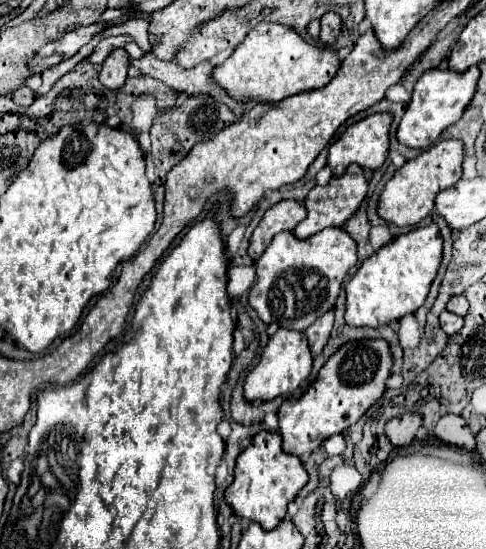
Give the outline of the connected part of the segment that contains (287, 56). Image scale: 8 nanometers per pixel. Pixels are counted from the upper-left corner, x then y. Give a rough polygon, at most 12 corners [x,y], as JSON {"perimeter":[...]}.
{"perimeter":[[261,22],[213,78],[237,100],[329,84],[337,48]]}

